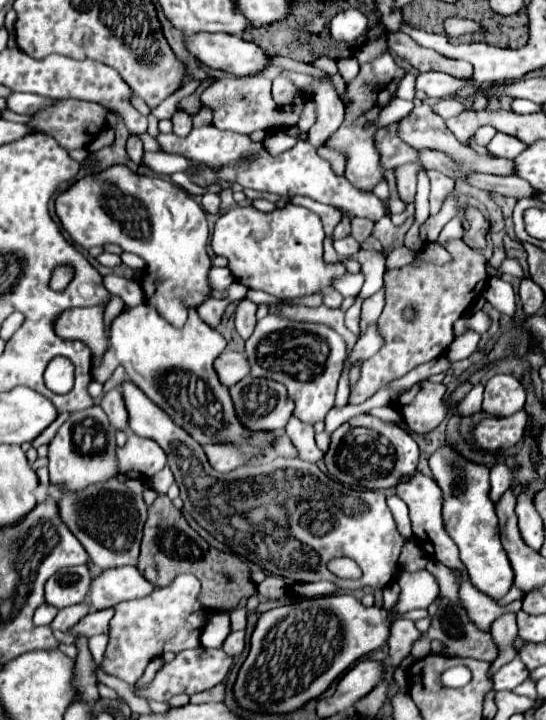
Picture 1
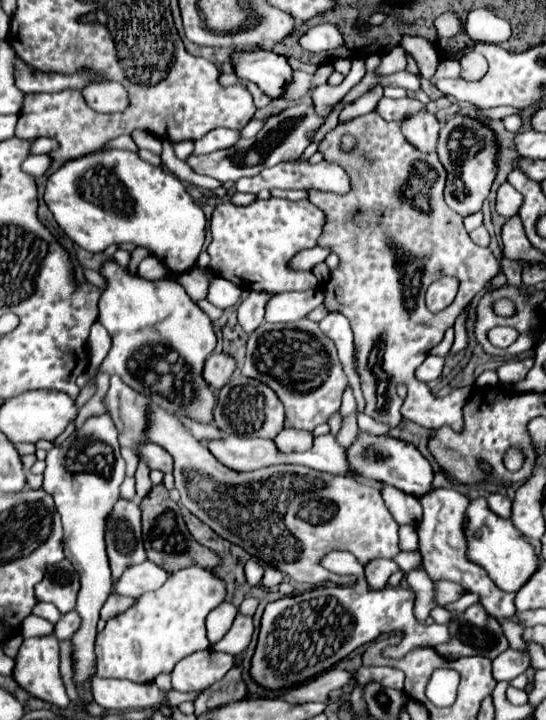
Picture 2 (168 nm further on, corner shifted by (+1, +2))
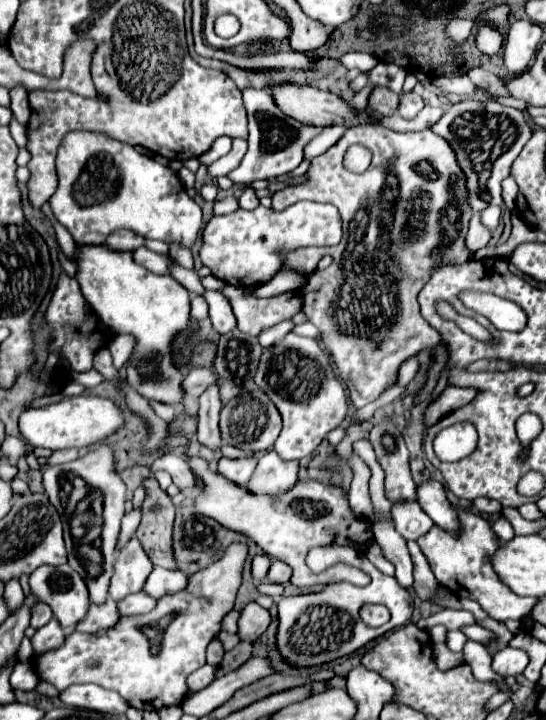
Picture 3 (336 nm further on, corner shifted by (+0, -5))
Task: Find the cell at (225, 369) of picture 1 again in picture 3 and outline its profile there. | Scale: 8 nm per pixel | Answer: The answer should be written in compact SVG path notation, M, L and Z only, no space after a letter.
M212 367L192 369L184 379L184 391L190 399L198 399L210 385L218 385L218 375Z

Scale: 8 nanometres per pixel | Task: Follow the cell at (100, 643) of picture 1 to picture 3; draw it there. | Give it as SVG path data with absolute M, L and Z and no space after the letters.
M108 599L108 603L104 607L90 607L88 609L88 615L74 627L74 631L80 631L80 633L96 633L96 631L114 627L116 621L118 621L116 603L112 599Z

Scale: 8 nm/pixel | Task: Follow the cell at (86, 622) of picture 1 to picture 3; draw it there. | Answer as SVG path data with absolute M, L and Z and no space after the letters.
M140 591L140 593L124 597L116 605L118 605L120 617L124 617L124 615L138 615L138 613L152 611L152 607L156 605L156 599L152 599L150 595L144 595L144 591Z

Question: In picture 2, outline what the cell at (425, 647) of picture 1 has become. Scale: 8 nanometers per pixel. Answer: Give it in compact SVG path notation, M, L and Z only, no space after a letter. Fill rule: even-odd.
M365 574L351 586L315 588L311 592L287 596L269 602L269 608L261 620L261 632L257 650L251 664L251 676L265 688L289 688L301 684L319 672L329 670L335 662L345 658L355 648L373 642L381 634L401 632L405 634L405 648L437 646L439 642L451 640L451 632L441 624L419 624L413 616L415 594L405 588L383 588L373 590ZM409 604L411 606L403 606Z

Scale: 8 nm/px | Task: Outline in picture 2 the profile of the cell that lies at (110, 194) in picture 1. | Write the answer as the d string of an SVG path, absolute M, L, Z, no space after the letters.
M97 150L75 160L67 160L49 180L45 188L45 204L51 210L59 228L81 248L89 252L103 252L109 244L137 242L159 258L173 274L191 270L205 242L205 214L189 196L179 178L161 166L151 166L139 154L129 150Z

